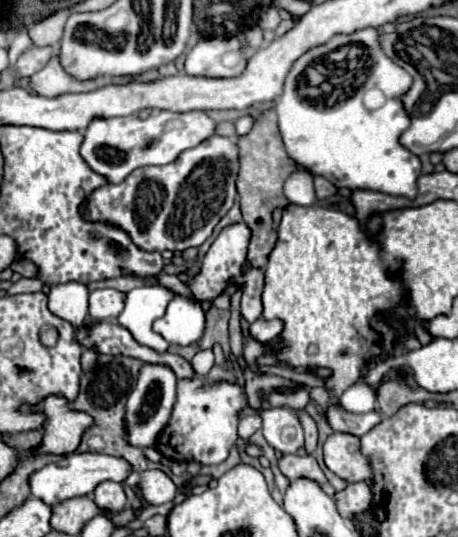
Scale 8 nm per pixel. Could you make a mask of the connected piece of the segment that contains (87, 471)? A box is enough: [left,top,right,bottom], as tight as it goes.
[28,453,132,507]

